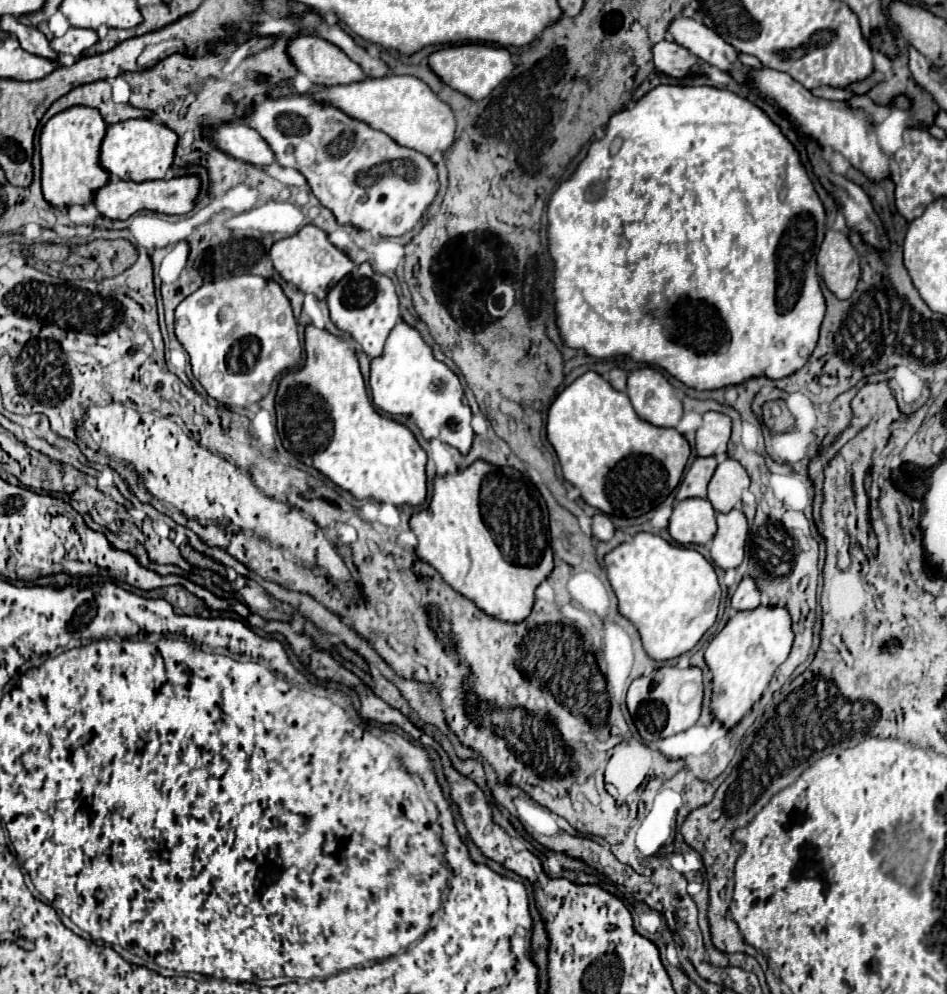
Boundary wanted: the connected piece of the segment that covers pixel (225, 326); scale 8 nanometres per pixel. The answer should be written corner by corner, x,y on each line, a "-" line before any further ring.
257,275
213,279
185,297
175,309
175,337
189,353
193,377
207,395
231,407
261,401
279,375
301,363
291,303
273,279

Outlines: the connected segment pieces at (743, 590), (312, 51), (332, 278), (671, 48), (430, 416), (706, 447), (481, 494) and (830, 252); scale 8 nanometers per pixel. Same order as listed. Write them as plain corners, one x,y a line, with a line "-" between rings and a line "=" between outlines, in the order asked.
747,577
741,581
735,595
731,597
731,607
735,611
749,611
749,609
755,609
759,605
759,599
761,599
761,593
755,587
755,581
=
299,33
287,41
285,51
297,71
307,75
313,83
329,87
365,79
361,67
325,39
=
307,225
299,233
277,241
271,247
271,261
275,271
285,281
293,283
303,293
313,293
317,299
323,301
327,299
327,291
331,291
331,287
335,287
335,283
339,283
339,279
349,275
351,269
355,267
351,259
345,253
341,253
337,247
333,247
327,235
315,225
=
659,41
651,47
653,53
653,65
661,73
669,73
673,69
679,69
687,75
697,75
701,67
701,59
691,55
685,47
677,45
675,41
=
399,321
387,337
383,355
371,361
371,397
375,407
383,413
410,417
419,427
421,435
431,441
439,439
467,455
473,445
471,409
463,401
463,387
459,377
441,361
437,361
421,335
=
709,411
703,415
703,425
697,429
695,449
699,457
723,457
731,435
731,419
723,413
=
475,461
457,475
435,477
431,503
427,509
411,517
411,529
419,541
417,557
435,567
443,581
463,597
471,599
479,611
503,623
521,623
531,615
535,589
553,571
545,499
529,479
511,467
497,469
485,461
=
829,229
817,253
817,269
827,289
837,299
847,299
857,287
861,269
859,255
847,235

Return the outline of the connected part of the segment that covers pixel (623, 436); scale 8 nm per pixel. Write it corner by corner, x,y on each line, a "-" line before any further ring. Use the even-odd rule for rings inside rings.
595,371
583,373
553,399
547,411
545,431
547,441
557,453
565,481
569,481
581,491
581,499
587,505
611,517
639,517
661,505
669,497
669,493
679,485
691,453
691,447
681,433
677,433
675,429
663,429
641,421
635,415
627,393
615,391

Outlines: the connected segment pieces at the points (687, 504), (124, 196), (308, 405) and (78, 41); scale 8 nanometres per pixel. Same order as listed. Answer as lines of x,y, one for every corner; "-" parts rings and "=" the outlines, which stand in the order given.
683,499
675,505
667,529
679,545
705,545
717,531
715,511
707,499
=
175,177
169,181
147,181
147,183
131,183
123,179
109,179
99,191
95,191
91,205
105,217
105,219
127,219
137,211
149,209
155,213
165,215
181,215
193,209
195,197
199,191
197,177
=
309,325
305,329
305,351
305,367
283,375
277,389
277,429
283,447
293,453
295,459
315,467
337,487
349,491
355,499
373,499
379,503
405,507
423,505
427,499
427,455
405,425
379,415
371,405
357,357
347,341
=
71,27
63,37
53,39
51,47
61,53
61,55
73,55
73,57
81,57
83,51
91,49
97,43
97,33
93,29
79,29
79,27

